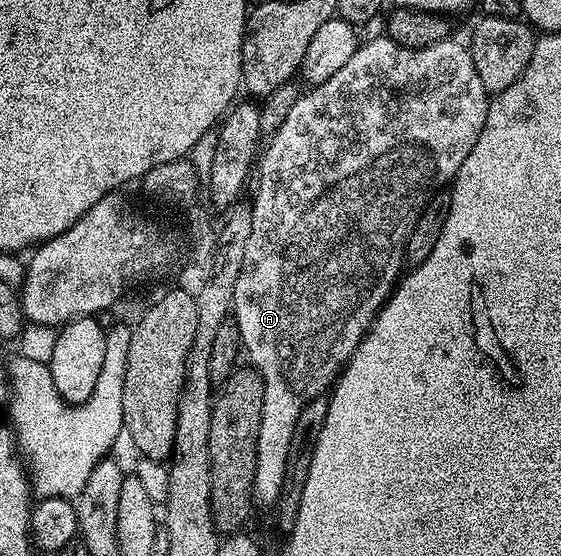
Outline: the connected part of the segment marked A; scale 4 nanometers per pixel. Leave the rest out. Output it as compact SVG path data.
M387 37L361 43L355 57L351 57L351 61L347 61L347 65L343 65L335 77L327 77L327 81L318 87L309 87L297 98L291 113L287 113L283 120L283 125L279 125L274 135L268 136L260 152L255 164L257 188L254 189L251 200L251 237L247 240L247 250L243 252L243 269L239 269L239 281L235 281L231 312L232 318L239 325L244 354L247 359L249 355L248 362L263 377L263 421L259 421L259 445L255 445L253 486L253 501L258 508L272 508L281 495L287 473L287 453L291 453L291 437L295 433L295 421L299 421L299 413L303 413L303 409L315 397L326 394L334 380L340 376L402 274L405 242L417 224L421 210L429 204L433 194L452 184L453 178L459 173L459 165L467 161L467 153L475 149L475 141L479 141L479 133L483 133L483 121L487 121L491 96L483 89L483 81L477 79L468 46L457 47L455 39L450 37L423 49L407 49Z

